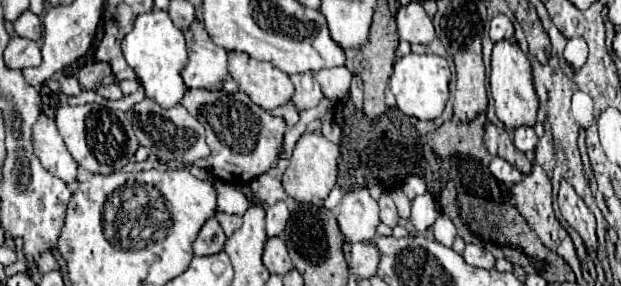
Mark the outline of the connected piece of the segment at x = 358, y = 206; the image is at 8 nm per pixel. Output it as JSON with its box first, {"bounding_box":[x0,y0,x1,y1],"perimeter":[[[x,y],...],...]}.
{"bounding_box":[337,189,379,243],"perimeter":[[[367,189],[349,191],[339,203],[337,223],[349,243],[371,241],[379,225],[379,205]]]}

